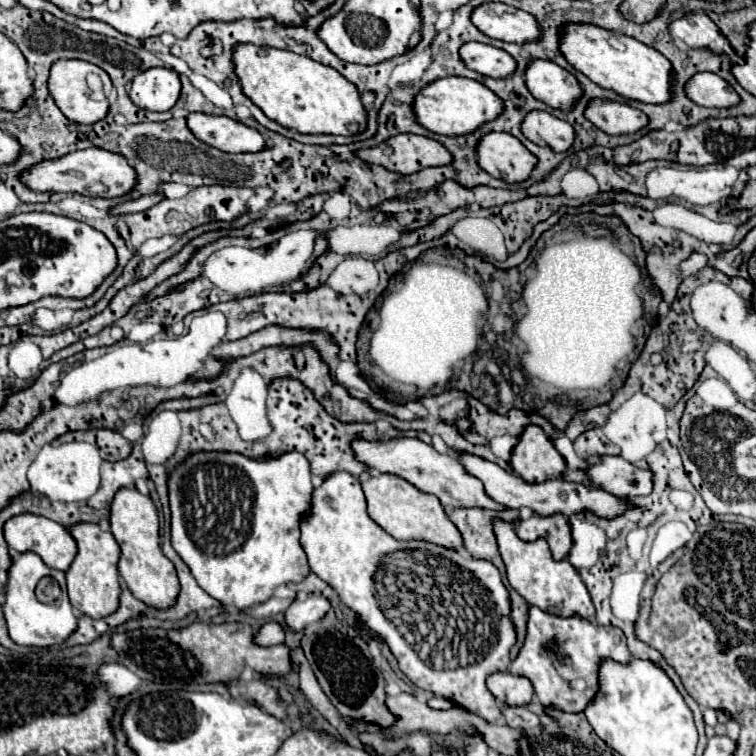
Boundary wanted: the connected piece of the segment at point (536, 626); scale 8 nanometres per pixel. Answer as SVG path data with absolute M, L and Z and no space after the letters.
M531 606L529 608L527 638L525 638L525 644L523 644L519 656L511 662L509 672L513 676L525 676L533 684L535 694L545 708L555 708L555 710L577 714L577 712L583 712L595 700L595 694L599 692L599 666L607 658L611 658L619 664L631 662L631 652L627 650L625 634L619 628L595 626L589 620L583 620L579 616L559 618L559 616L551 616L535 606Z

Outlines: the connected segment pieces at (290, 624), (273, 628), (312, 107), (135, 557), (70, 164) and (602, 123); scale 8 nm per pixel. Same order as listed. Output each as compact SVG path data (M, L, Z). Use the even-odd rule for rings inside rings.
M309 594L303 600L295 600L285 610L285 624L291 632L301 632L309 624L321 620L329 612L331 604L323 594Z
M269 622L265 624L257 634L255 634L255 642L259 646L273 646L273 644L281 644L285 638L283 628L277 622Z
M241 44L235 48L235 72L243 94L283 128L293 128L303 134L335 136L353 136L367 128L367 110L355 84L335 68L319 64L309 56L267 46Z
M121 488L111 504L111 532L121 546L119 574L131 594L157 610L171 608L179 596L179 578L173 562L161 552L159 546L159 516L149 496L143 496L137 488Z
M87 148L87 150L71 152L57 160L45 160L33 166L29 172L25 172L21 180L25 186L29 186L35 192L77 192L85 196L91 196L89 184L103 182L107 186L107 192L103 192L101 196L117 198L117 196L129 194L135 188L137 174L135 174L135 168L121 154L115 154L103 148Z
M591 100L585 118L611 136L635 134L649 124L649 118L641 110L613 100Z

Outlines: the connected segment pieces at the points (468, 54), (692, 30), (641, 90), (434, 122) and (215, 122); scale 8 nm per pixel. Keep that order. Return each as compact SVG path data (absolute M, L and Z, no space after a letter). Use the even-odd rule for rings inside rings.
M467 42L461 46L461 60L475 72L489 78L507 78L515 72L517 62L505 50L495 46Z
M705 12L687 14L681 20L669 24L669 32L673 38L683 40L689 48L707 48L713 54L735 54L729 40L721 34L721 30L713 24L713 20Z
M567 24L561 32L559 50L577 72L585 74L597 86L625 96L627 100L645 104L665 104L671 100L671 62L655 48L645 46L631 36L615 34L593 24Z
M447 76L427 84L415 100L417 122L427 130L443 136L463 136L475 132L485 122L495 120L503 112L503 100L485 84L461 76Z
M193 112L187 126L201 142L221 152L259 152L265 150L265 138L255 130L227 116L209 116Z

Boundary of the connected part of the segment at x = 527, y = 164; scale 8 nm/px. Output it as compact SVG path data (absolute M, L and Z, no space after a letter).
M491 132L477 146L479 166L509 184L523 182L537 166L537 158L511 134Z

